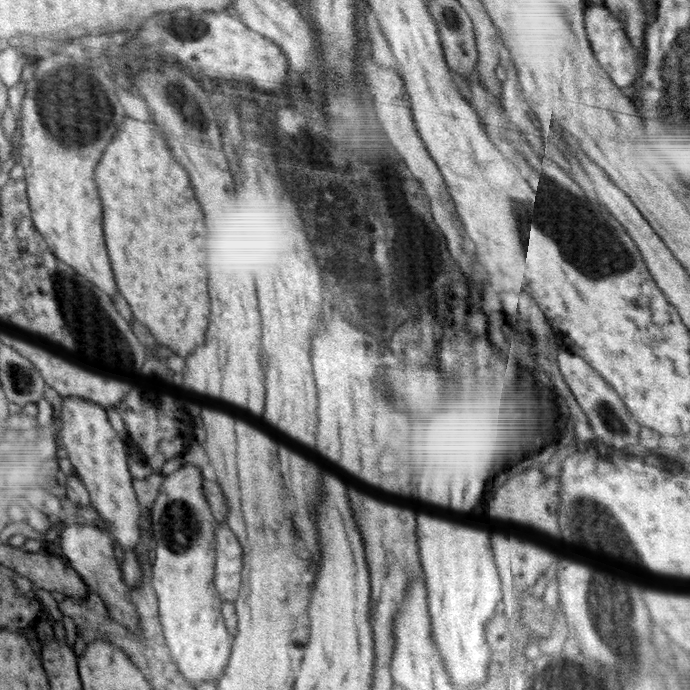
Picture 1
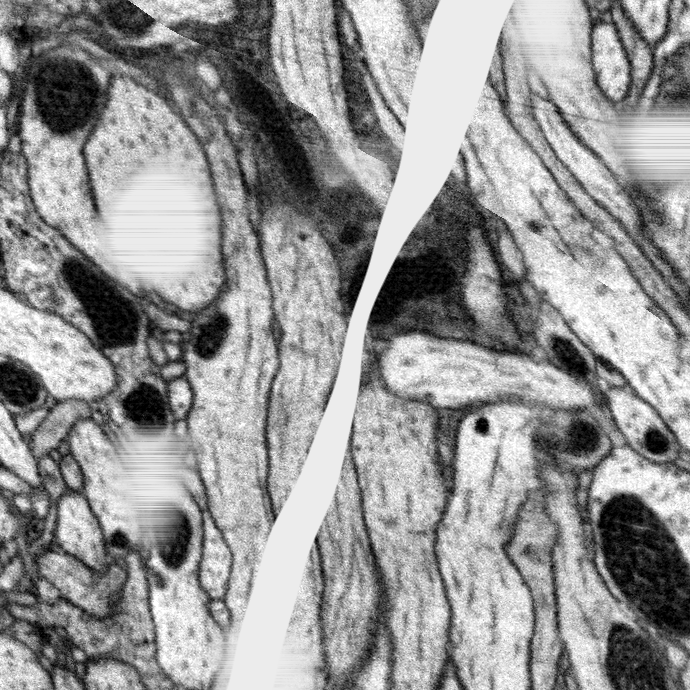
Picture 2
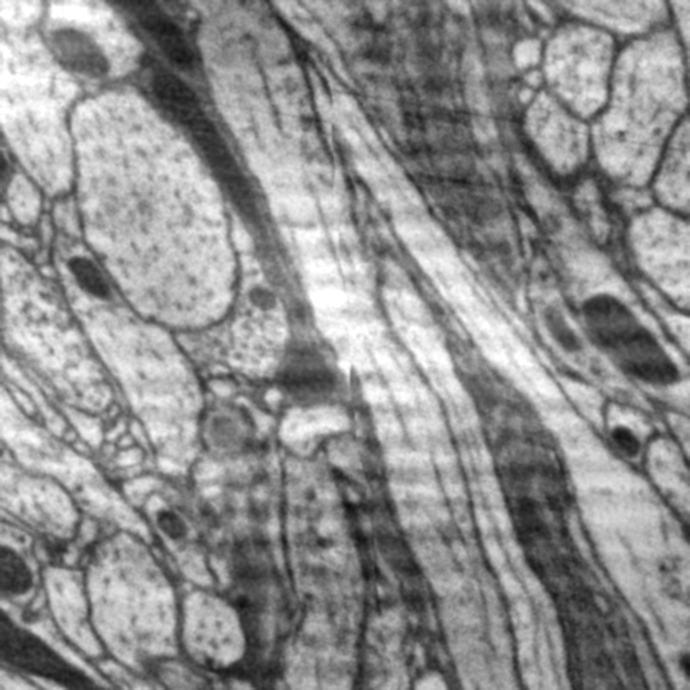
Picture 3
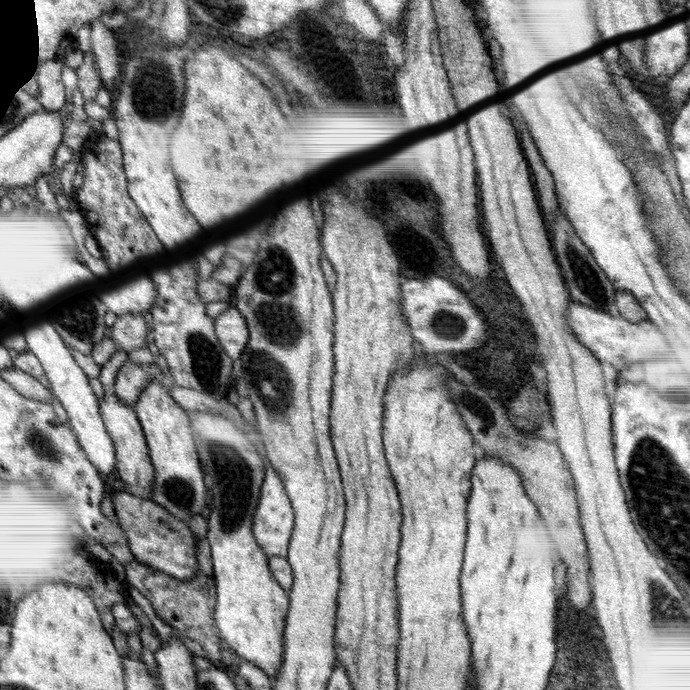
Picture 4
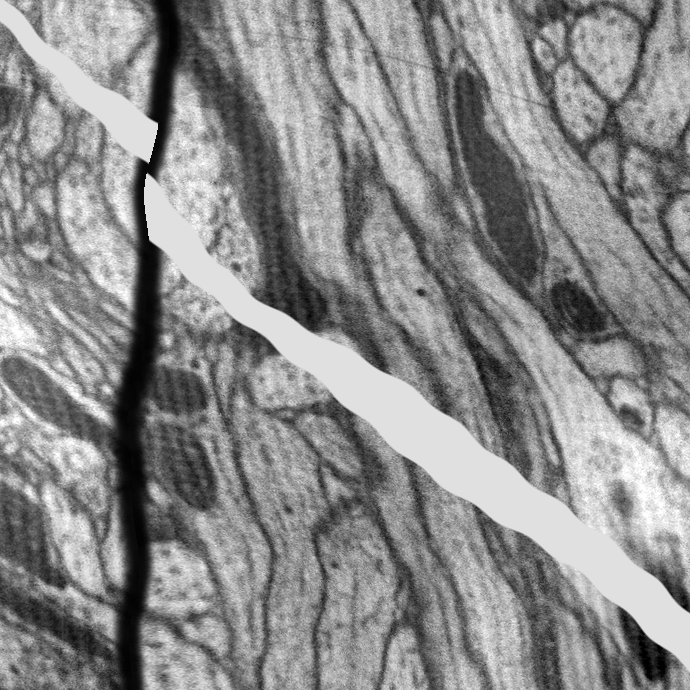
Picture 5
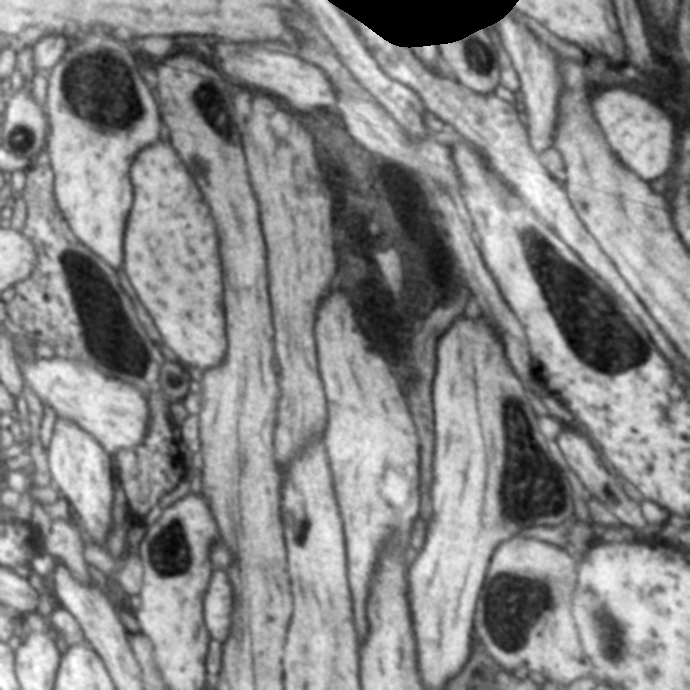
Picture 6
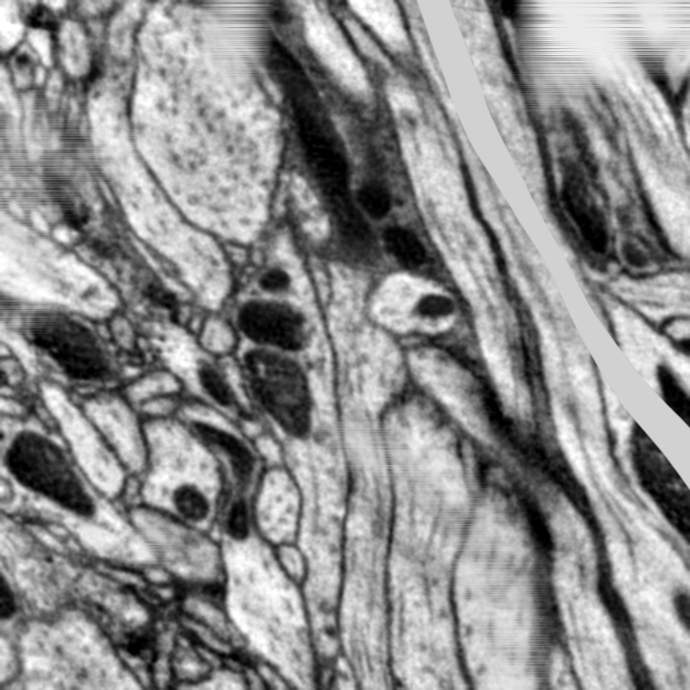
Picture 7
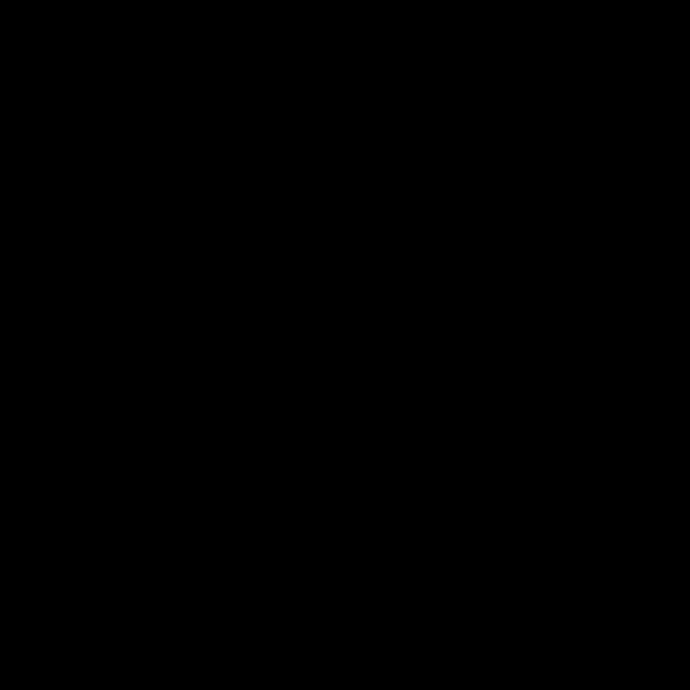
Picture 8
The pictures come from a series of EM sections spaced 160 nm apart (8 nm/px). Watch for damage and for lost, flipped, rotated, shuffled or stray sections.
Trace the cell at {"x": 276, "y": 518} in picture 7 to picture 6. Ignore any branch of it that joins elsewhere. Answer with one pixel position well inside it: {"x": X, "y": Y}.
{"x": 218, "y": 603}

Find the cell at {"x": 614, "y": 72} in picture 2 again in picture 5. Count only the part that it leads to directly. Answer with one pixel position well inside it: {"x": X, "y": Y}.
{"x": 580, "y": 109}

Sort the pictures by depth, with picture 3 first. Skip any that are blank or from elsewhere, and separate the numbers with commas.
3, 5, 7, 4, 2, 1, 6

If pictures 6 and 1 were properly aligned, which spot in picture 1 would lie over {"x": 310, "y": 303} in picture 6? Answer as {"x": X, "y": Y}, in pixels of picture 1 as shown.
{"x": 295, "y": 286}

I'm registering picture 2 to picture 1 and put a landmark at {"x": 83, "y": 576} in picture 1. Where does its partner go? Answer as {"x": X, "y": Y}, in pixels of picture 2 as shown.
{"x": 78, "y": 570}

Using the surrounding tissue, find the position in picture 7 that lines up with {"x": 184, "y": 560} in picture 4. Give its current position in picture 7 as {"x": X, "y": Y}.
{"x": 193, "y": 554}

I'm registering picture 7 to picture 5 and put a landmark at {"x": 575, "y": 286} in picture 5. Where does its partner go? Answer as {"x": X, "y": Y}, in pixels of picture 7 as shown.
{"x": 635, "y": 228}

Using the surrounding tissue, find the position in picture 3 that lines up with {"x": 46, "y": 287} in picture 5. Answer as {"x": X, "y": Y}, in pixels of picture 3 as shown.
{"x": 38, "y": 333}

